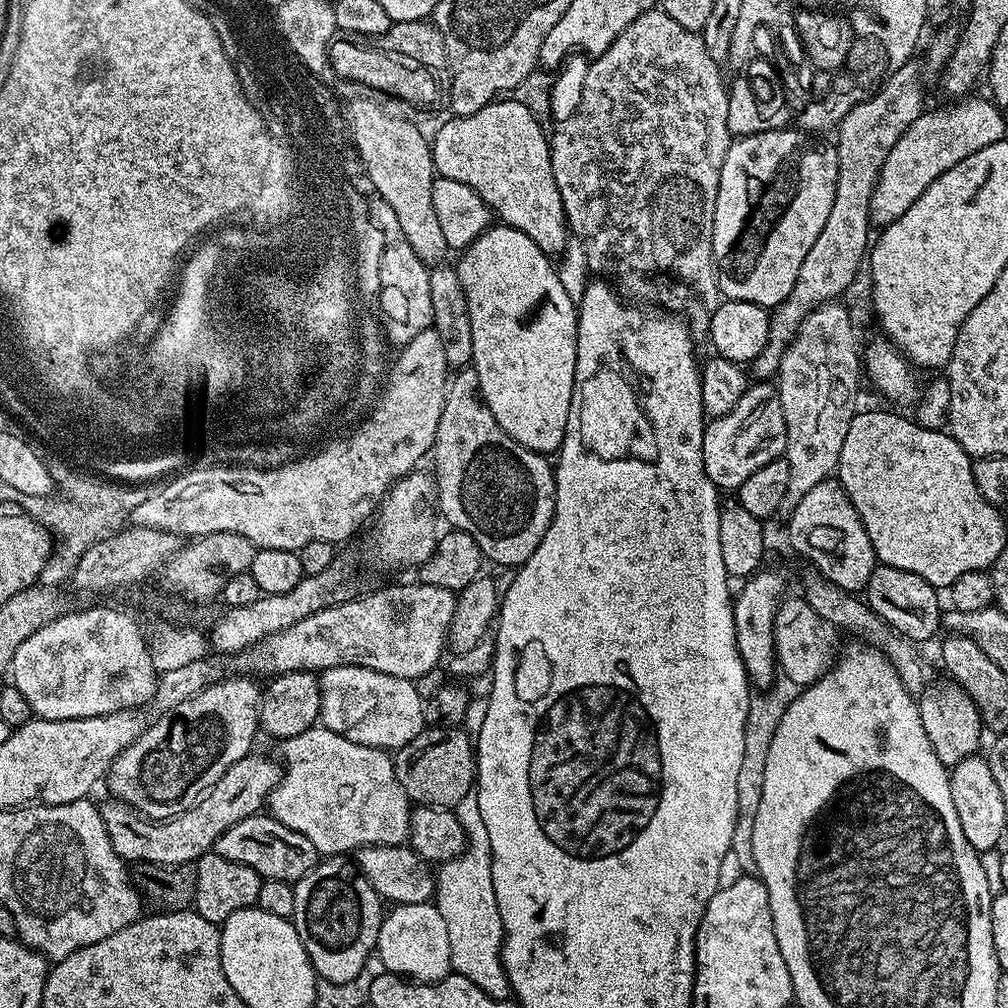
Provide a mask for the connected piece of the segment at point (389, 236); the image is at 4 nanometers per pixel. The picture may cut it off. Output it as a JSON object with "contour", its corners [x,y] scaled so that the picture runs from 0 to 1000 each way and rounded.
{"contour":[[[378,198],[376,203],[372,204],[372,211],[375,222],[381,229],[375,306],[381,316],[379,324],[384,336],[390,342],[393,340],[393,343],[400,343],[415,335],[419,327],[429,324],[427,266],[419,260],[419,256],[415,256],[415,252],[411,252],[407,240],[403,240],[403,232],[399,232],[399,224],[395,221],[391,207],[383,199]]]}

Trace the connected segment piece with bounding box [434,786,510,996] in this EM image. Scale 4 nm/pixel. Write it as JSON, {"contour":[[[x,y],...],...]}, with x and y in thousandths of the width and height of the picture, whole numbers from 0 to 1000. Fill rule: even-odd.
{"contour":[[[469,780],[450,803],[455,818],[461,827],[461,842],[450,852],[436,858],[433,870],[431,896],[441,912],[445,928],[448,964],[470,974],[475,981],[487,988],[505,985],[504,971],[497,954],[497,938],[500,937],[500,920],[494,895],[490,888],[489,853],[486,843],[486,827],[478,815],[474,788]]]}

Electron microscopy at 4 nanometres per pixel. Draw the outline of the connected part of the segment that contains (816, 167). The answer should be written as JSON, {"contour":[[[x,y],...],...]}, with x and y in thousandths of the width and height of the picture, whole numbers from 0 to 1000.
{"contour":[[[785,126],[769,127],[763,131],[753,131],[747,135],[735,135],[727,138],[722,146],[720,161],[716,161],[716,173],[712,177],[712,200],[708,204],[708,232],[706,233],[706,255],[710,258],[710,278],[714,281],[715,291],[721,297],[748,300],[752,304],[766,308],[782,295],[788,288],[788,280],[792,270],[796,268],[796,260],[800,260],[800,252],[804,252],[804,244],[815,232],[815,224],[819,224],[819,216],[823,216],[823,204],[827,204],[827,188],[831,185],[831,153],[824,142],[816,143],[816,138],[798,129],[785,131]]]}

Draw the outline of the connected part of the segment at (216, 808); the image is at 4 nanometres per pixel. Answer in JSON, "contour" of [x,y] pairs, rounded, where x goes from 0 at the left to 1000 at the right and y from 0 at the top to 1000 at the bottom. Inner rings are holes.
{"contour":[[[247,748],[232,756],[228,764],[216,772],[216,776],[198,791],[191,802],[170,810],[167,813],[148,813],[146,810],[134,806],[125,796],[107,792],[104,798],[98,799],[98,803],[105,827],[109,827],[109,835],[115,846],[124,855],[166,858],[190,857],[197,849],[204,848],[211,835],[224,827],[232,815],[240,815],[240,812],[255,809],[265,799],[267,788],[278,779],[279,759],[266,750],[254,749]]]}

